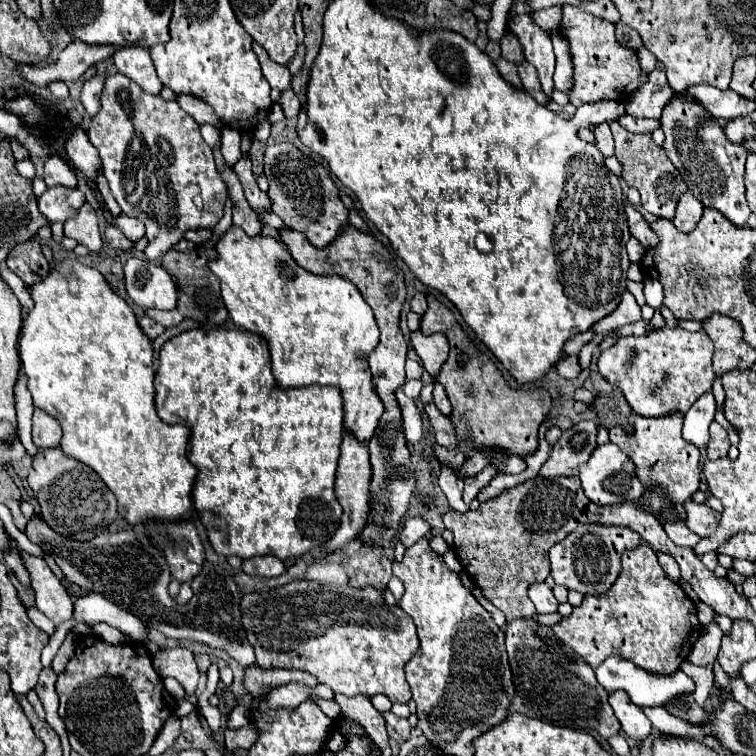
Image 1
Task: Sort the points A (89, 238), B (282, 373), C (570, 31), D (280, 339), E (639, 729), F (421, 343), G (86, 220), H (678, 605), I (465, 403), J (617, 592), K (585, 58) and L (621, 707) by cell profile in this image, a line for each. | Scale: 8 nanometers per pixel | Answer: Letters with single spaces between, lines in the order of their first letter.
A G
B D
C K
E L
F
H J
I

